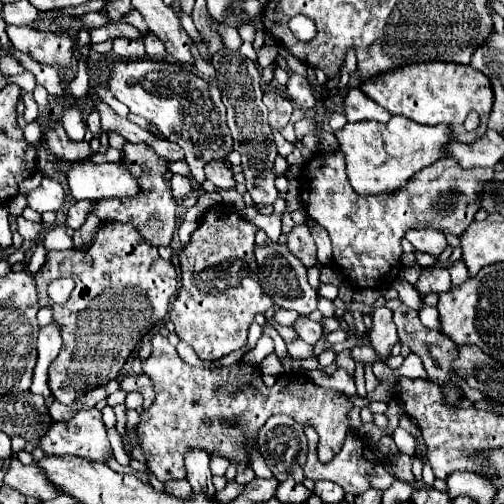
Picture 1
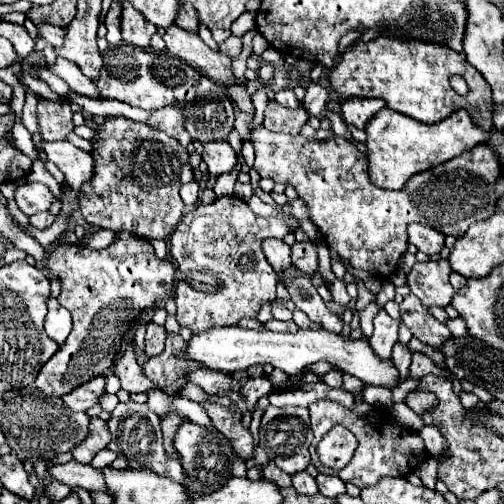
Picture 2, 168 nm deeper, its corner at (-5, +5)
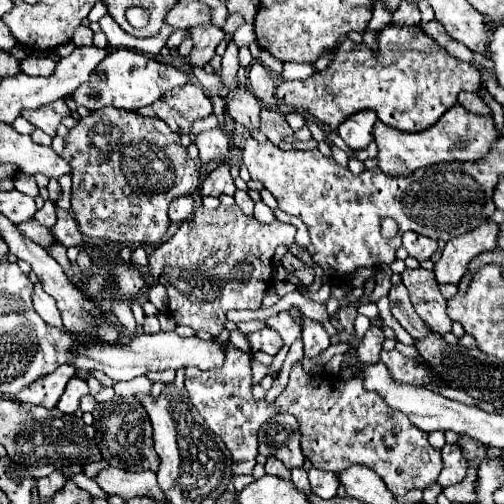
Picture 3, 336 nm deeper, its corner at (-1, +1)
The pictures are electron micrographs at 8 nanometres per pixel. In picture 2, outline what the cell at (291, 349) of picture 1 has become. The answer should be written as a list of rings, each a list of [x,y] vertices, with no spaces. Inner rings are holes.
[[[268,320],[264,324],[268,330],[274,330],[274,332],[296,332],[298,326],[290,320],[290,322],[282,322],[282,320]]]

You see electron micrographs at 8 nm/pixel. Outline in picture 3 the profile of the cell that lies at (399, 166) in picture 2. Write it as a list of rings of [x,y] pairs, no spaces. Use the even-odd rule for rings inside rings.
[[[454,104],[436,126],[422,130],[420,134],[404,134],[402,130],[392,130],[382,122],[374,126],[374,140],[378,144],[378,166],[390,176],[408,176],[422,166],[432,166],[440,162],[476,162],[488,154],[492,144],[500,138],[494,126],[492,114],[472,114],[462,104]]]

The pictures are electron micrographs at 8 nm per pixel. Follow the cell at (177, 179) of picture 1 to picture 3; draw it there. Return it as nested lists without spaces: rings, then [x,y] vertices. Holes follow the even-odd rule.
[[[176,198],[176,202],[172,202],[172,206],[168,210],[170,222],[172,224],[182,224],[182,222],[190,220],[192,218],[192,206],[194,206],[192,198]]]

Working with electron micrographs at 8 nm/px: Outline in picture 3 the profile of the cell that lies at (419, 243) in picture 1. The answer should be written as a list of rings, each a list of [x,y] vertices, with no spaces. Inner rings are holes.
[[[404,232],[402,240],[404,240],[404,248],[408,250],[408,254],[414,256],[418,262],[428,260],[432,256],[432,252],[438,248],[436,240],[416,234],[416,232]]]

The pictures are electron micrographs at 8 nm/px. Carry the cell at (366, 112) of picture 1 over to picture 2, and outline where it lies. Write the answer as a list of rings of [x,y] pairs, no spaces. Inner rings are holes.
[[[346,98],[346,102],[342,102],[342,118],[346,124],[364,128],[366,122],[384,106],[386,102],[380,98]]]

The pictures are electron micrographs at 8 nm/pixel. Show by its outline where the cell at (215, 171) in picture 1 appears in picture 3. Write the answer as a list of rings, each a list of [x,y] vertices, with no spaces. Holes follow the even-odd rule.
[[[216,126],[212,130],[204,130],[200,134],[196,134],[196,142],[194,142],[200,150],[200,158],[202,162],[206,164],[214,164],[214,162],[220,162],[220,158],[226,158],[228,156],[228,138],[226,134]]]

